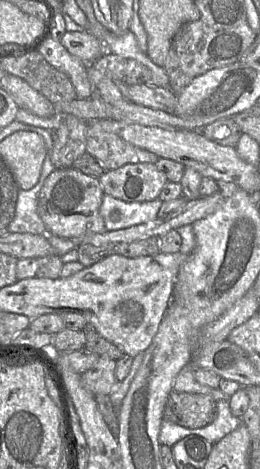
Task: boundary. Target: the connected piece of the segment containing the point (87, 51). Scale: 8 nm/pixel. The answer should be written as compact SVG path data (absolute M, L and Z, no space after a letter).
M85 30L66 31L60 42L71 55L80 59L86 66L92 65L105 53L105 45Z

